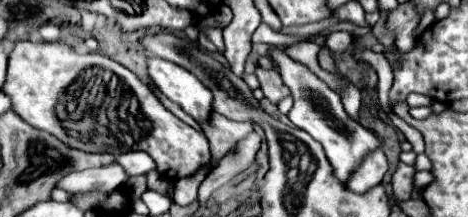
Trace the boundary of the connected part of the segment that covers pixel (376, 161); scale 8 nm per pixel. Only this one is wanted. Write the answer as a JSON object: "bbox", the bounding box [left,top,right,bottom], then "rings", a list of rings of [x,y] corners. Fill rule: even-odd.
{"bbox":[349,153,389,193],"rings":[[[373,153],[373,157],[365,159],[365,165],[361,165],[361,169],[357,169],[357,173],[353,175],[353,179],[349,181],[349,189],[353,193],[367,193],[373,187],[381,185],[385,175],[389,171],[389,163],[385,153]]]}

